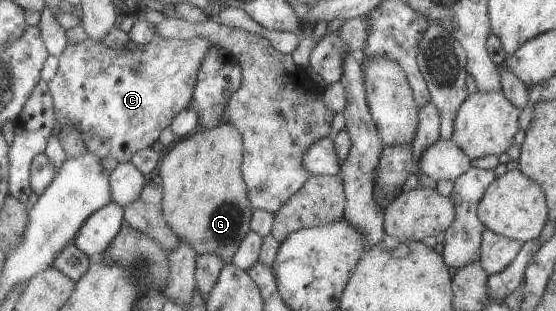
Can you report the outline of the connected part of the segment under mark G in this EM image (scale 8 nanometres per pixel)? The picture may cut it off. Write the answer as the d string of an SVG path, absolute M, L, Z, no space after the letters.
M225 123L211 130L191 133L186 139L176 140L171 150L159 161L158 176L162 180L161 205L165 223L180 240L190 246L196 256L216 255L224 265L232 263L232 255L250 230L248 223L253 212L240 172L242 149L242 139L238 131Z

